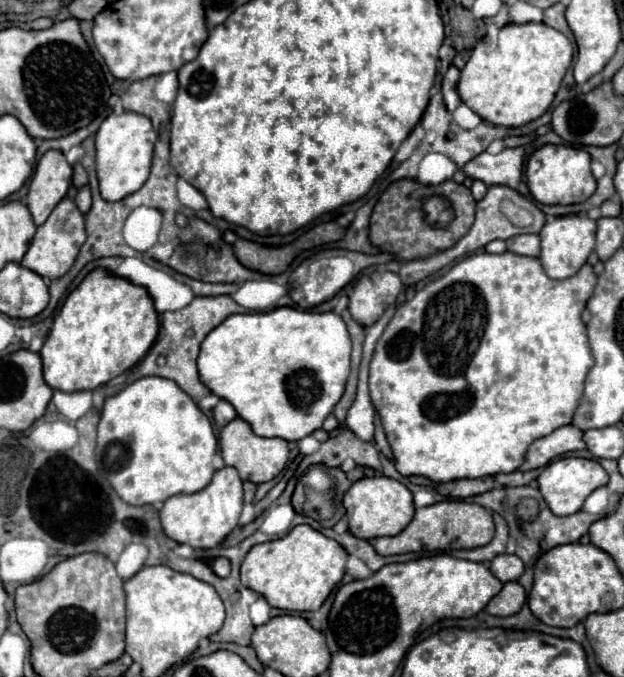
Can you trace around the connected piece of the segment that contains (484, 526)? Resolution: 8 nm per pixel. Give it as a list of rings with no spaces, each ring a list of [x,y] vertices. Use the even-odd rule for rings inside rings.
[[[440,501],[428,507],[416,509],[412,523],[394,537],[376,537],[372,541],[374,549],[380,555],[398,555],[398,553],[420,553],[420,551],[456,551],[456,549],[474,549],[490,543],[494,537],[494,521],[488,509],[478,503],[466,501]]]

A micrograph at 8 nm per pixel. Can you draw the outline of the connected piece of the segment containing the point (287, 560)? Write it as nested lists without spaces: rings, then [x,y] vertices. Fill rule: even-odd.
[[[298,525],[286,537],[254,545],[242,563],[240,575],[242,575],[242,583],[250,587],[252,591],[256,591],[258,595],[262,595],[272,607],[278,607],[284,611],[318,611],[324,599],[342,581],[346,573],[346,559],[348,559],[348,553],[344,551],[344,547],[340,547],[340,543],[322,535],[310,525]]]

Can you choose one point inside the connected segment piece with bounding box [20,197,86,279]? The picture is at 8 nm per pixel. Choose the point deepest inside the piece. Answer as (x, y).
(57, 242)

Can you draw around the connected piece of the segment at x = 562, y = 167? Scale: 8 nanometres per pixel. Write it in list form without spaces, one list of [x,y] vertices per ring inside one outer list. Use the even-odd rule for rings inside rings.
[[[542,145],[528,159],[526,185],[532,199],[544,205],[572,205],[586,201],[596,191],[596,179],[590,173],[588,151],[568,145]]]

